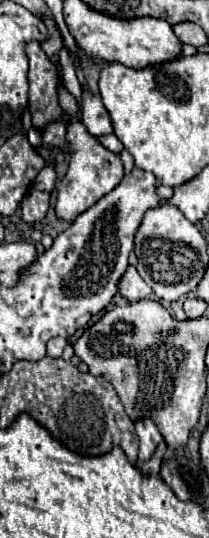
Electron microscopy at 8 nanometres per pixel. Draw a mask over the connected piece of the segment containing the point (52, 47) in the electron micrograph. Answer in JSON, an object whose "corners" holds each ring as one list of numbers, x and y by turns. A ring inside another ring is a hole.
{"corners":[[45,22,45,24,47,24,47,28,49,28,51,42,43,42,43,50,47,52,47,56,49,56,51,60,57,60,57,52,63,48,63,38,61,38,61,34,57,32,57,28,55,28,53,22]]}

